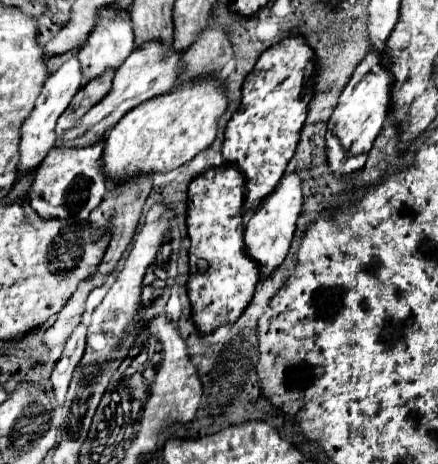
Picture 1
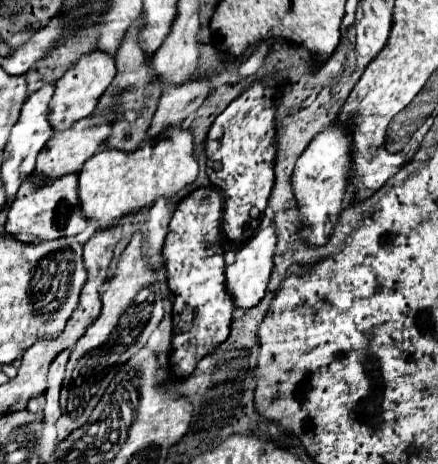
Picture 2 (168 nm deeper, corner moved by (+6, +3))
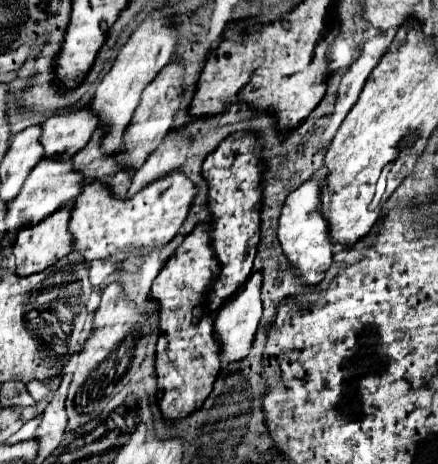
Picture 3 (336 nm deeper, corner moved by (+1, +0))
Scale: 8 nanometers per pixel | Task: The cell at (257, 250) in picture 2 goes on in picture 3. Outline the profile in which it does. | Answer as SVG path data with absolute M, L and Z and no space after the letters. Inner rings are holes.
M254 272L250 276L250 280L246 282L246 286L242 286L238 290L238 294L230 302L226 302L214 318L214 336L220 344L220 352L222 352L222 358L226 362L238 362L238 360L244 360L248 356L248 350L252 346L258 322L262 318L260 288L262 288L262 274Z

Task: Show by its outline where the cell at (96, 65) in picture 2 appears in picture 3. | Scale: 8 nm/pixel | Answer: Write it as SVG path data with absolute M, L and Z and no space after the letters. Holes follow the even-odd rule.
M90 108L66 112L46 120L42 124L40 136L40 144L44 146L44 158L70 160L88 144L92 132L96 130L96 124L98 120L90 116Z

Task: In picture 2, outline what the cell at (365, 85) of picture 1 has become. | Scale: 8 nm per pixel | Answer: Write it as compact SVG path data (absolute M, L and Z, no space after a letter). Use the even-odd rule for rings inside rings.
M337 119L331 121L327 127L323 127L315 139L309 143L309 147L303 151L295 165L293 173L293 193L299 201L303 221L303 239L313 245L323 245L327 237L333 233L333 227L341 215L351 169L353 169L353 137L349 127L339 125Z

